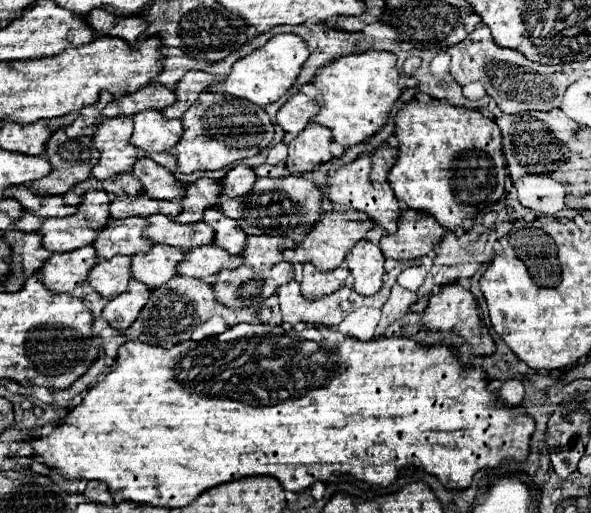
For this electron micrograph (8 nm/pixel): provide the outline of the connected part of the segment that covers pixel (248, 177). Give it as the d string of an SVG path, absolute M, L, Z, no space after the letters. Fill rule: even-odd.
M238 165L226 173L224 179L220 179L220 197L240 197L246 195L256 181L256 175L252 167Z

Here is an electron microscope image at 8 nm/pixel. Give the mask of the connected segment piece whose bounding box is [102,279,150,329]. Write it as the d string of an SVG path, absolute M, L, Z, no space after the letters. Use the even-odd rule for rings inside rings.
M132 279L124 293L108 301L108 305L102 311L102 317L110 323L110 327L126 329L132 321L136 321L140 309L148 301L148 295L150 295L148 285Z

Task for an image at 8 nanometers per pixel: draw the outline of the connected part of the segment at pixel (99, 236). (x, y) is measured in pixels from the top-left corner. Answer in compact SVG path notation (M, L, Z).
M144 217L112 219L104 229L100 229L100 233L96 233L96 241L92 243L98 261L112 259L114 255L136 255L140 251L148 251L152 241L142 235L144 227Z

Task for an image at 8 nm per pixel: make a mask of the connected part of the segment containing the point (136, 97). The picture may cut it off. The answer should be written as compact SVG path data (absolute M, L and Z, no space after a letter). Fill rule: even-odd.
M154 83L146 85L144 89L140 89L138 93L132 93L132 115L144 109L162 109L170 103L174 103L176 97L170 89L166 87L156 87Z

